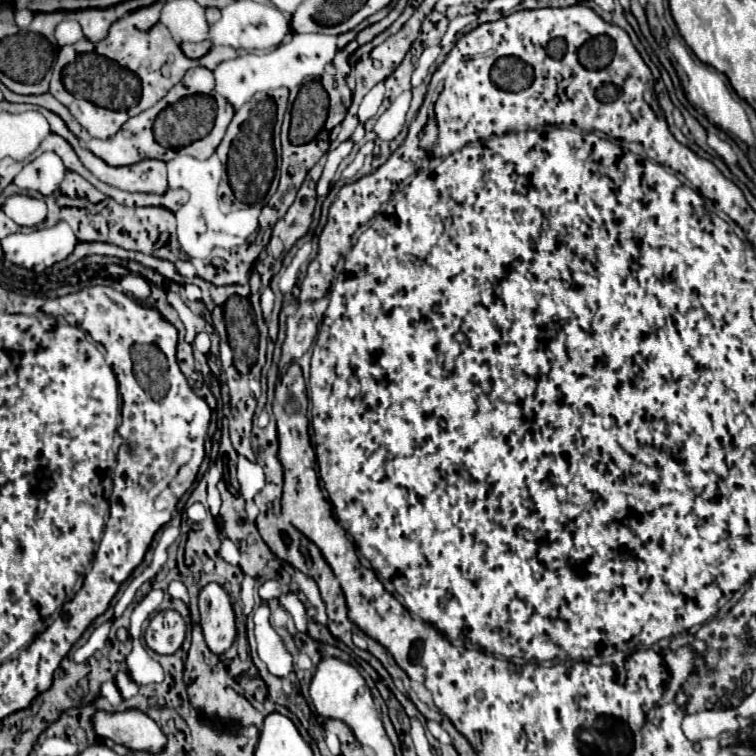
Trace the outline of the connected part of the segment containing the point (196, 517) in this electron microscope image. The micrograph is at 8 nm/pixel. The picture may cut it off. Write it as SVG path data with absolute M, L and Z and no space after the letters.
M199 502L187 508L186 513L192 522L201 522L207 517L206 508Z

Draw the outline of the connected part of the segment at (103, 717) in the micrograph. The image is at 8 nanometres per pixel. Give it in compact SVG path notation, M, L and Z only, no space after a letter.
M139 709L125 711L95 711L91 717L93 729L99 737L109 737L131 749L161 751L167 743L159 725Z

